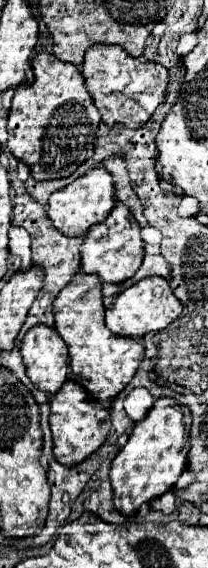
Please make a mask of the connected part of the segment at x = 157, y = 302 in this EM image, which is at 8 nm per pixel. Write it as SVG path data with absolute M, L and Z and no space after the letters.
M147 277L115 297L115 303L105 311L105 321L115 335L137 339L151 331L163 331L169 323L173 323L181 315L181 311L183 305L173 295L169 283L163 277Z

